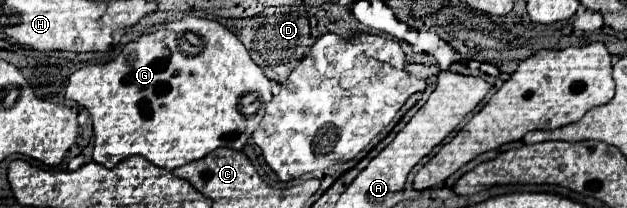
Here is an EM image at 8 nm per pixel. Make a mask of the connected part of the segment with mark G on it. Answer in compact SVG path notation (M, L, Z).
M184 16L172 24L160 26L156 32L144 34L134 42L128 42L122 52L108 64L100 64L100 66L84 66L80 70L76 70L70 78L68 78L68 86L66 86L66 98L74 100L78 104L82 104L94 122L94 162L102 164L104 168L114 168L118 162L122 162L124 158L132 156L132 154L140 154L146 160L150 160L152 164L166 168L166 170L174 170L178 166L184 166L188 162L200 160L204 158L208 152L216 150L216 148L234 148L234 150L242 150L242 146L248 142L248 138L252 136L252 132L258 128L262 116L264 116L264 108L266 104L272 100L272 82L264 76L262 68L256 66L248 54L248 50L244 48L244 44L220 22L208 20L208 18L198 18L198 16Z

